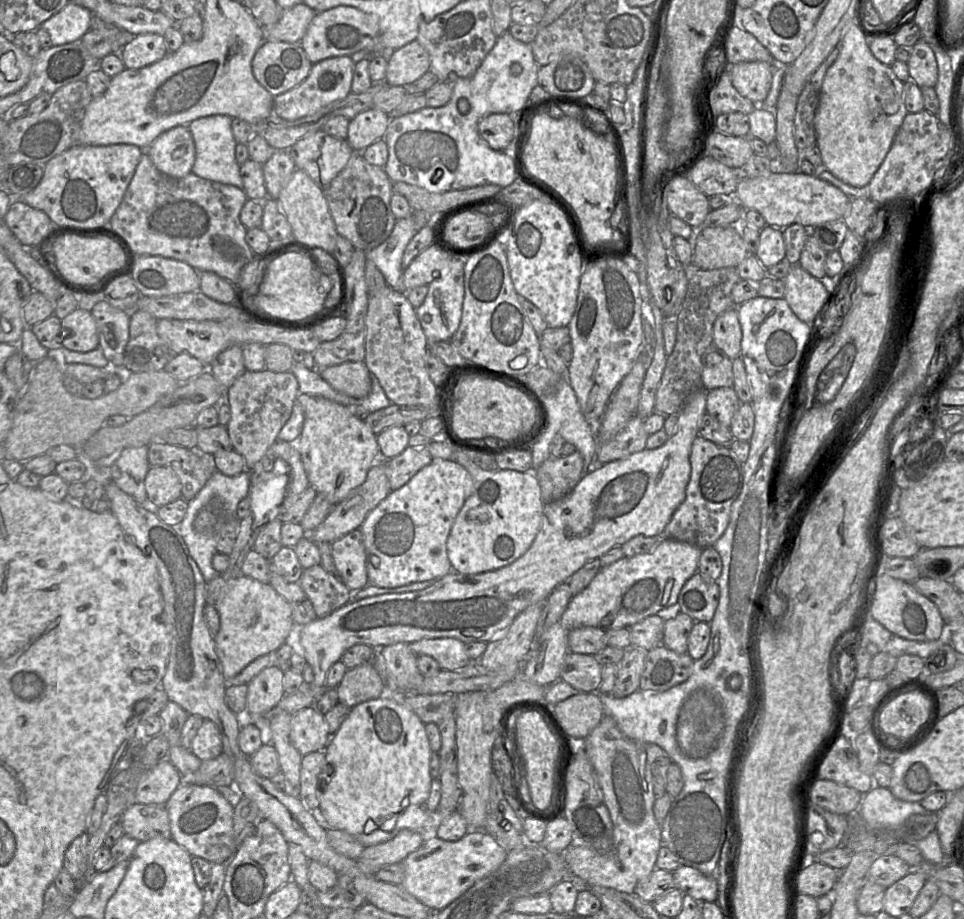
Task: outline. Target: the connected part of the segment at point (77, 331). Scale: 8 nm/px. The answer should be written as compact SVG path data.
M78 308L61 320L62 345L75 352L90 352L99 347L97 324L92 313Z

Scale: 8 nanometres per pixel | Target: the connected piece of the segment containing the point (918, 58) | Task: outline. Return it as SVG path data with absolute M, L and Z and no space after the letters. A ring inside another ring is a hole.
M921 38L911 48L907 62L910 79L921 87L935 87L938 80L937 62L932 48Z

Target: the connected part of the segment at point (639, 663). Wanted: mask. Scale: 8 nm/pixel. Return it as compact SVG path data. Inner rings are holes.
M637 647L625 649L625 654L618 663L618 674L611 694L617 698L626 697L639 690L640 678L644 670L648 651Z

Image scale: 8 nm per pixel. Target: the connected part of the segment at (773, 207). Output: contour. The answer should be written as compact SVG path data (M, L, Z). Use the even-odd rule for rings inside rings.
M774 169L768 175L749 178L740 174L736 191L733 198L740 204L744 210L756 210L765 219L767 225L784 229L792 224L800 224L807 228L813 228L825 222L843 219L847 214L850 198L834 185L819 179L813 175L807 175L802 172L786 173Z

